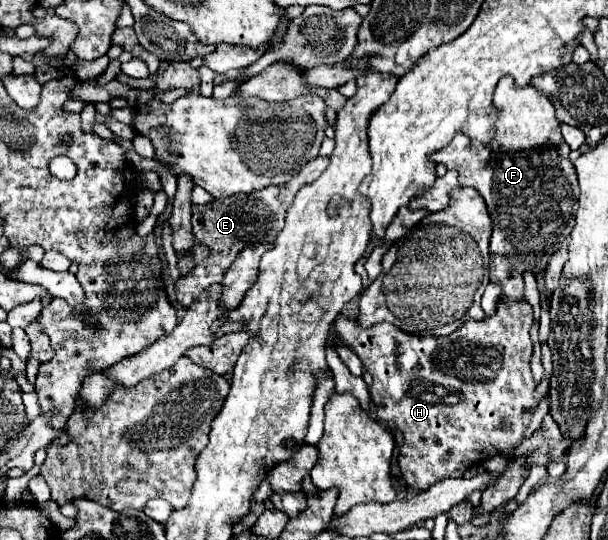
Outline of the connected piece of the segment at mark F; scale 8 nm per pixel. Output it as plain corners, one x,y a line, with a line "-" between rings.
501,77
493,107
497,109
497,125
493,143
487,145
491,153
481,153
481,145
471,143
471,139
459,131
445,149
431,153
431,159
435,163
443,163
447,169
455,169
459,173
461,185
477,187
477,191
483,193
483,199
493,219
489,251
509,253
513,257
513,267
519,273
529,271
535,275
547,265
551,253
563,239
569,237
573,229
573,213
577,211
577,175
573,163
569,161
569,145
565,145
561,137
561,125
547,95
543,95
533,85
517,87
511,77

